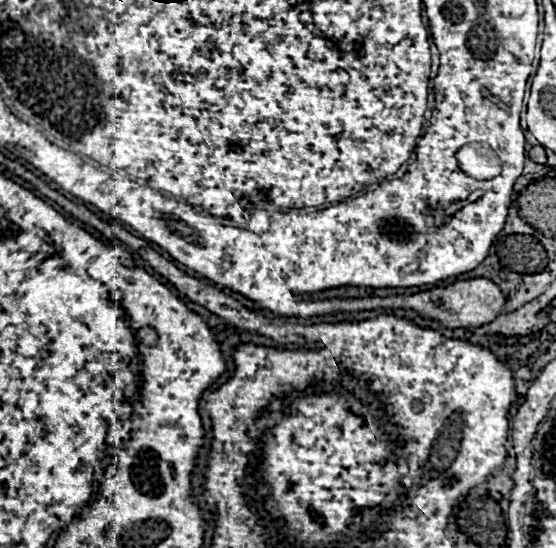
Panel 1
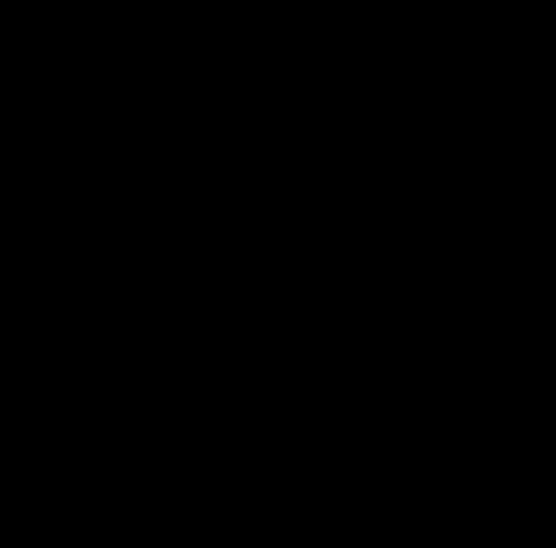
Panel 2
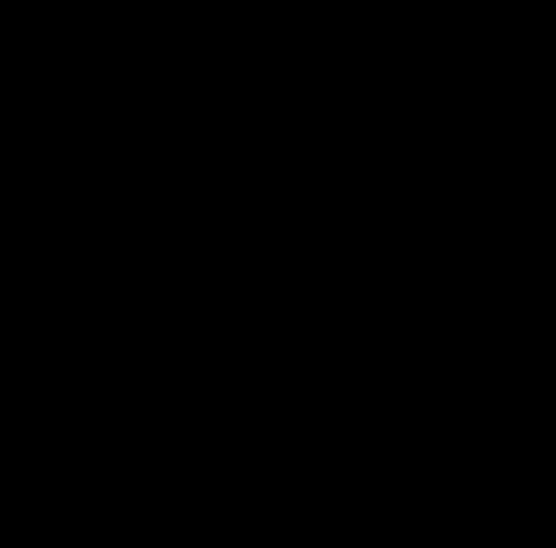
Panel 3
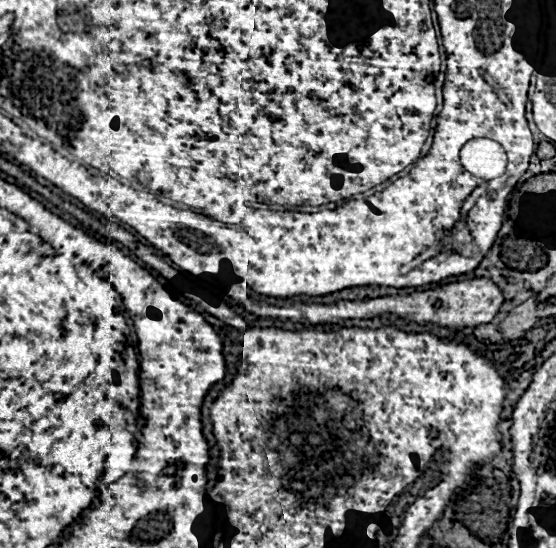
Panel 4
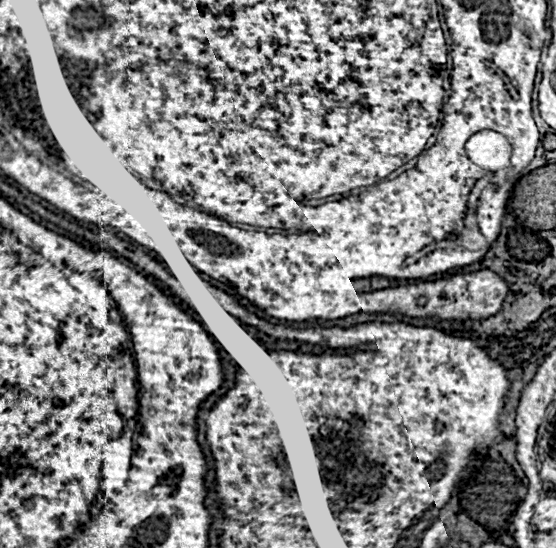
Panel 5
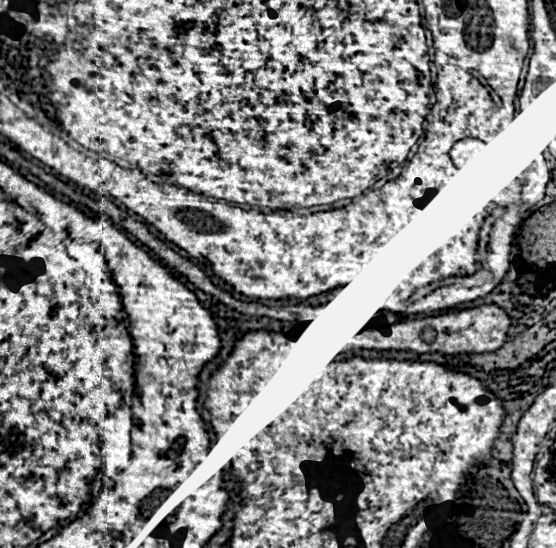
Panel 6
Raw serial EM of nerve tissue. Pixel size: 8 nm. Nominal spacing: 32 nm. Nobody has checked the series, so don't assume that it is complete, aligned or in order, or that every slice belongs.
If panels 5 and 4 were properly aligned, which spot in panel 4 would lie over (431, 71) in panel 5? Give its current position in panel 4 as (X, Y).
(426, 79)

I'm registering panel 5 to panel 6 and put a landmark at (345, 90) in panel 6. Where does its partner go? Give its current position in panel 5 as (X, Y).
(361, 83)

